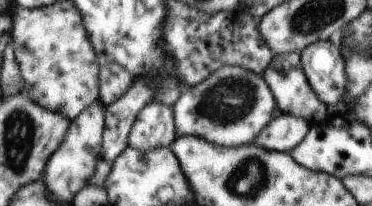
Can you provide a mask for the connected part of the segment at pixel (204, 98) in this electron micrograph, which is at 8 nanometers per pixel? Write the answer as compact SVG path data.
M225 66L199 84L187 87L171 107L177 137L194 136L217 146L236 147L251 143L267 122L277 116L275 104L262 75Z

